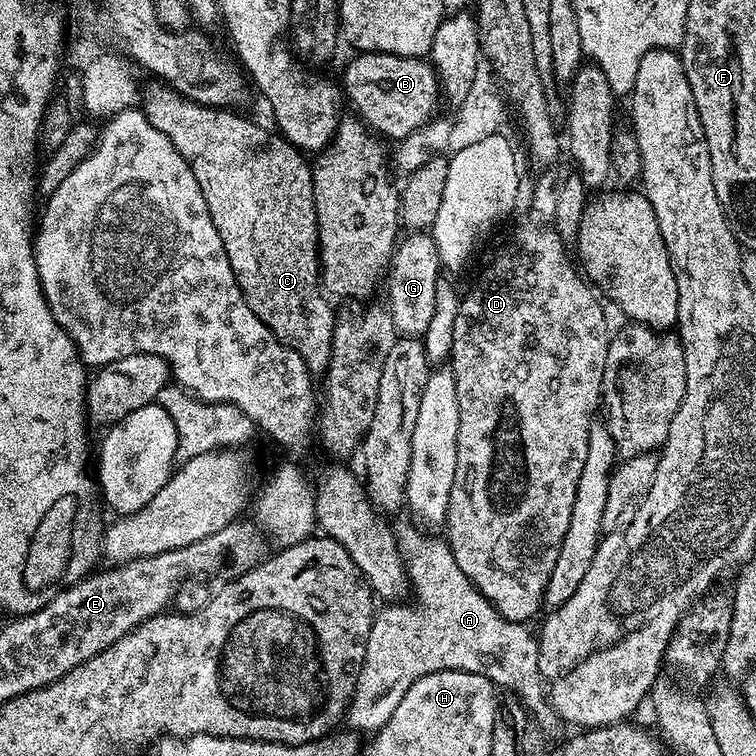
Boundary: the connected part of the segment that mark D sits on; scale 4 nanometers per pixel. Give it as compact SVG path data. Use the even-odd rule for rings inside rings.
M528 222L525 228L518 229L512 241L489 262L480 281L468 293L463 293L458 318L454 318L456 345L452 347L450 357L450 367L458 390L458 458L446 521L448 549L454 554L454 562L462 566L462 574L470 578L470 582L489 600L494 610L515 624L524 624L536 611L541 611L546 582L550 582L550 570L554 570L558 550L562 550L562 538L566 538L566 529L570 527L574 490L578 486L578 478L582 478L582 466L586 463L586 450L590 446L590 426L595 417L592 415L596 411L599 413L602 408L603 368L606 366L610 339L608 320L600 305L601 297L594 291L593 285L586 282L574 260L572 265L571 258L564 253L563 238L552 228Z

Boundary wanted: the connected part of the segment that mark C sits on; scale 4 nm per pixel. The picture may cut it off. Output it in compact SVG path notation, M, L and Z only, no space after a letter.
M145 83L142 88L144 117L154 130L162 130L162 134L170 138L174 150L178 150L178 154L182 154L184 161L192 167L202 198L206 198L210 222L214 222L214 230L218 230L218 238L222 238L226 258L230 258L234 278L245 302L281 342L298 353L309 372L324 373L330 362L332 335L338 316L332 313L329 297L320 283L320 243L309 161L304 161L307 159L300 149L284 139L279 131L263 128L239 116L236 110L195 104L166 84L155 83Z

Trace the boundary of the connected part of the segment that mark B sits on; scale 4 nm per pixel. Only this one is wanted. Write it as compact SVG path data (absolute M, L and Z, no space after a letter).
M361 52L353 55L353 60L344 68L342 92L352 103L351 111L359 116L375 135L381 138L389 136L392 142L405 140L414 130L437 115L436 107L442 104L440 82L436 78L436 69L427 59L418 56L395 56L385 52Z

